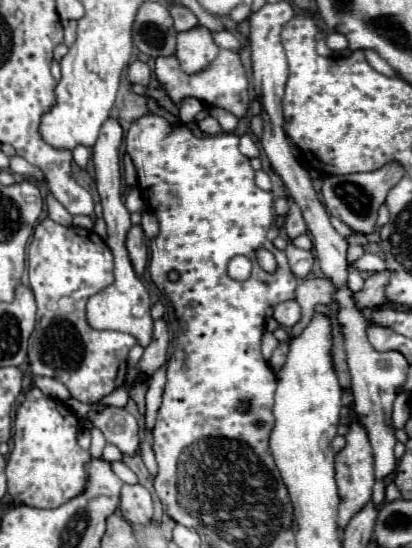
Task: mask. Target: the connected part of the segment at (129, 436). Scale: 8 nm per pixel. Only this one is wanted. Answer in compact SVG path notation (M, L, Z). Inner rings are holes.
M107 407L101 413L89 411L87 417L95 423L97 429L103 431L107 443L119 447L121 453L135 455L139 445L139 425L131 413L119 407Z

